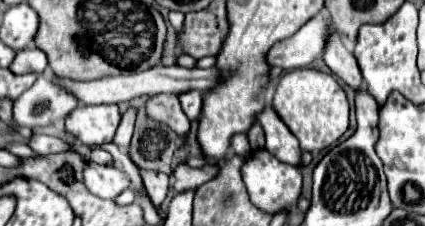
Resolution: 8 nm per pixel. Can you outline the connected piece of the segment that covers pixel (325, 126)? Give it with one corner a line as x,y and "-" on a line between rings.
296,68
286,72
276,86
272,106
290,132
298,138
300,150
304,152
320,152
338,142
340,136
348,130
350,104
346,92
334,76
314,68

